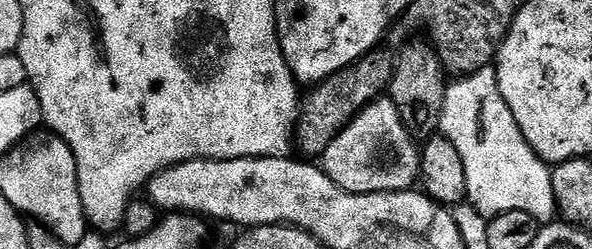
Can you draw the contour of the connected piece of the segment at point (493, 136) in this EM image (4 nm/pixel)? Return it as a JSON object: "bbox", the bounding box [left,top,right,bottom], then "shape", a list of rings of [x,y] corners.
{"bbox":[440,66,558,224],"shape":[[[485,66],[479,72],[462,77],[448,87],[445,104],[441,109],[440,133],[459,148],[463,156],[463,168],[467,168],[468,205],[473,205],[485,220],[497,218],[507,212],[527,212],[539,224],[549,224],[558,217],[557,201],[553,191],[553,176],[550,167],[527,144],[511,108],[503,100],[497,87],[497,71]]]}

